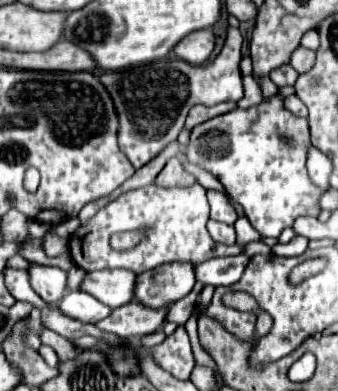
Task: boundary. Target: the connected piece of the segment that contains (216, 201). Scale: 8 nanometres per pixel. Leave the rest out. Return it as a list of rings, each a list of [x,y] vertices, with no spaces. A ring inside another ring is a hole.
[[[208,191],[208,203],[210,203],[210,219],[222,221],[228,225],[234,225],[236,211],[228,203],[228,199],[218,191]]]

